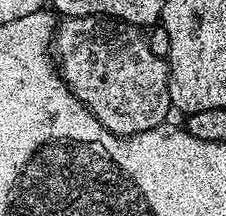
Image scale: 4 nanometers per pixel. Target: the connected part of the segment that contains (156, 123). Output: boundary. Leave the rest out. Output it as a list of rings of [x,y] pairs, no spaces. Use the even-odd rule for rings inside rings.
[[[69,17],[59,22],[54,38],[58,72],[76,96],[119,137],[133,137],[165,124],[173,112],[168,86],[168,62],[150,51],[147,36],[115,17]]]

